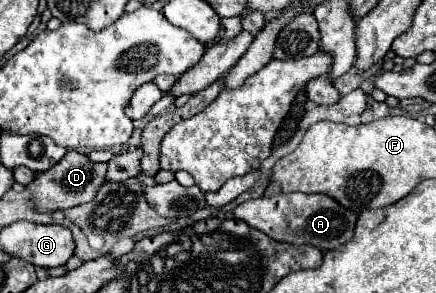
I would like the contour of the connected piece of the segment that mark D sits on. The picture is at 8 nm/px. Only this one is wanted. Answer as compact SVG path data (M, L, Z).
M68 151L62 161L58 161L52 169L36 175L36 179L28 185L34 191L34 203L40 211L58 211L88 203L96 197L100 185L106 181L106 163L92 163L86 153Z

